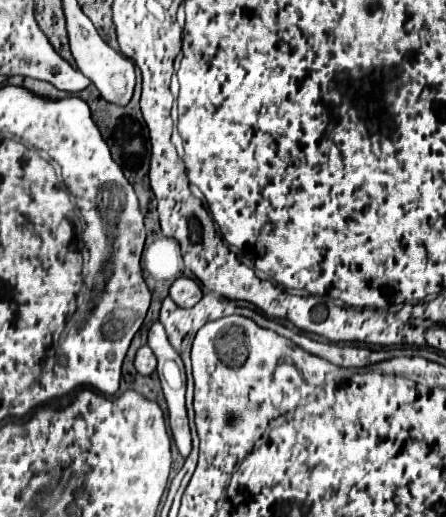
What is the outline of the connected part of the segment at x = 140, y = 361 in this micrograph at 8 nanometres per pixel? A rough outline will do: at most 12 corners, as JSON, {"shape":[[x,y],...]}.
{"shape":[[149,346],[139,348],[135,368],[143,376],[155,372],[157,358]]}

